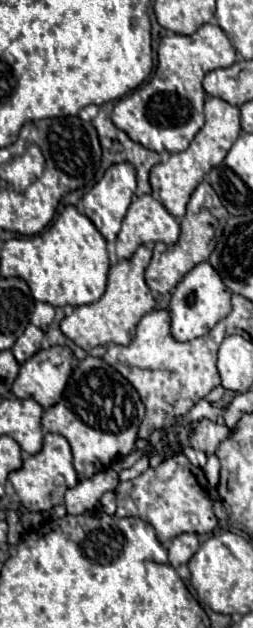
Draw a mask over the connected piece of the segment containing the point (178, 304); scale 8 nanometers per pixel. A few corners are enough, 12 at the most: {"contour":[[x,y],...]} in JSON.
{"contour":[[209,262],[169,300],[171,336],[207,334],[231,312],[231,292]]}

